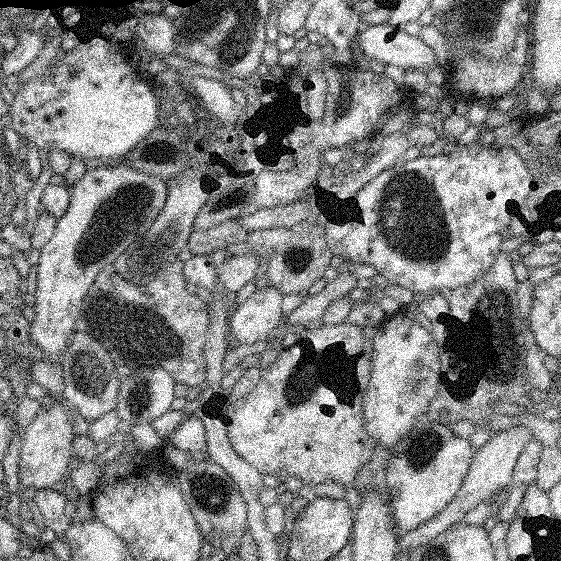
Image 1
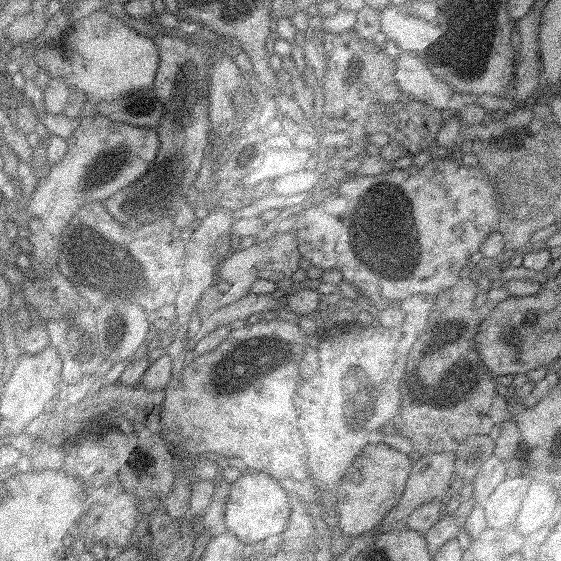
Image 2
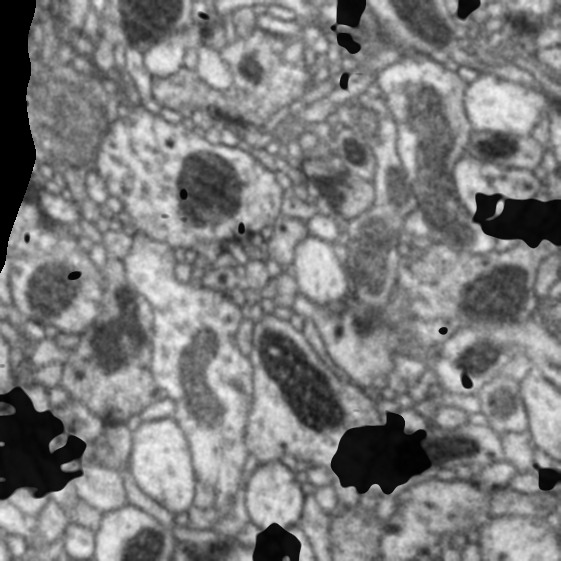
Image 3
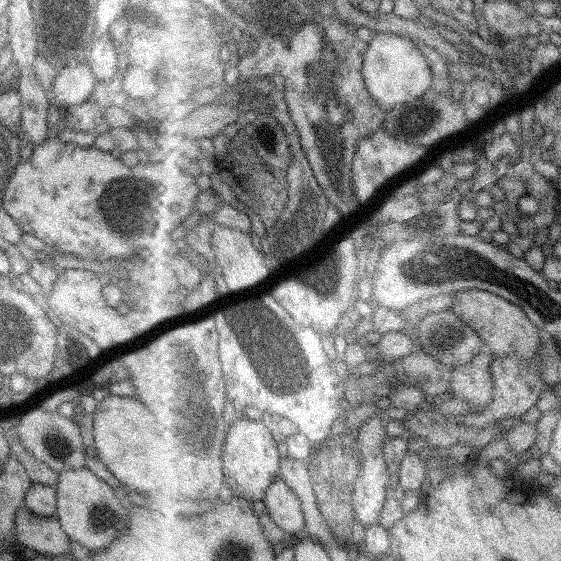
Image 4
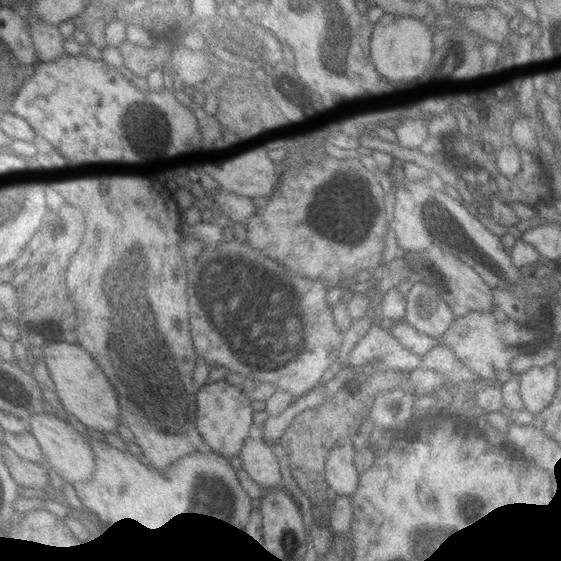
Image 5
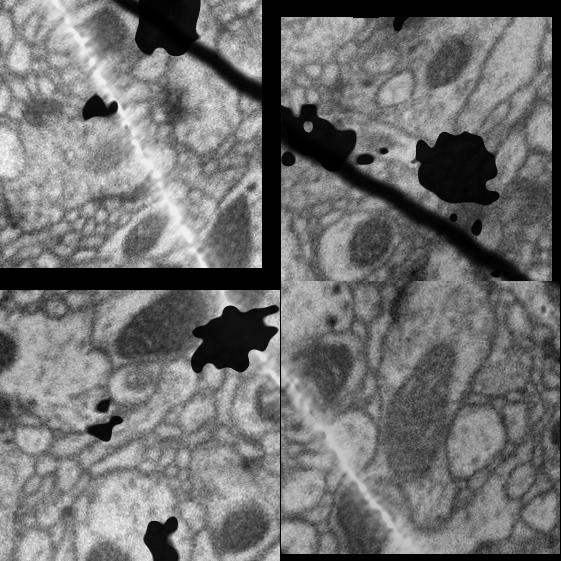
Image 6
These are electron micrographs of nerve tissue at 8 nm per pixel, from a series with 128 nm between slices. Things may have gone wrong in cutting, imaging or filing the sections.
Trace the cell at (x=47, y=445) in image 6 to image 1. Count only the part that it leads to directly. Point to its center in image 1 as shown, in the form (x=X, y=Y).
(x=1, y=539)

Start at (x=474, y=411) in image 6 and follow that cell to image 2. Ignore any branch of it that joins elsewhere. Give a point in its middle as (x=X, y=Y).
(x=374, y=484)

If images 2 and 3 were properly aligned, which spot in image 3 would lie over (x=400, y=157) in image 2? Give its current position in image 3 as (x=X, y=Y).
(x=193, y=124)

